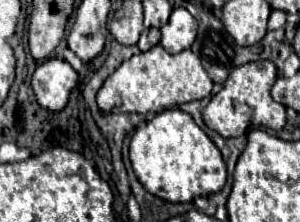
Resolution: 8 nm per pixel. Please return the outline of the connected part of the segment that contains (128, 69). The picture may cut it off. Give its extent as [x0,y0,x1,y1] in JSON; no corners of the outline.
[96,44,212,112]

